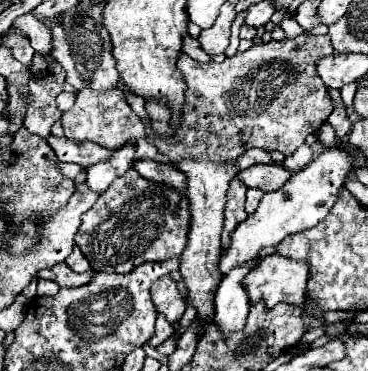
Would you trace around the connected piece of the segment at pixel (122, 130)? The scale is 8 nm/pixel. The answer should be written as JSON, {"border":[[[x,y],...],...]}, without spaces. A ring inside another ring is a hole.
{"border":[[[121,89],[79,91],[75,105],[71,107],[71,111],[63,113],[61,123],[65,129],[65,137],[73,141],[93,141],[105,149],[117,149],[117,145],[121,145],[121,141],[127,141],[129,137],[137,137],[137,139],[145,137],[145,125],[127,105]]]}

